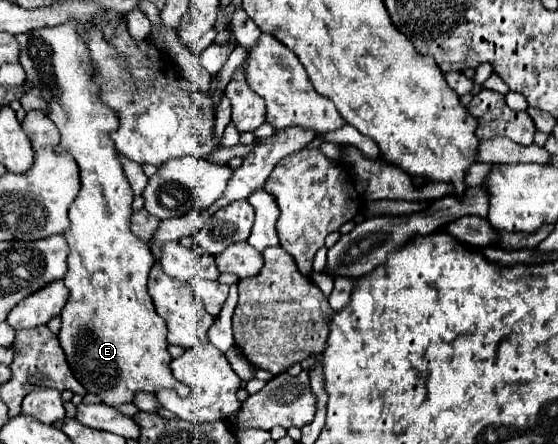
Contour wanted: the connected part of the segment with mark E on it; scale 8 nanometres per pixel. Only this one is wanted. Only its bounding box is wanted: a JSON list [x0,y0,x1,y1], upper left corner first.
[17,22,189,406]

